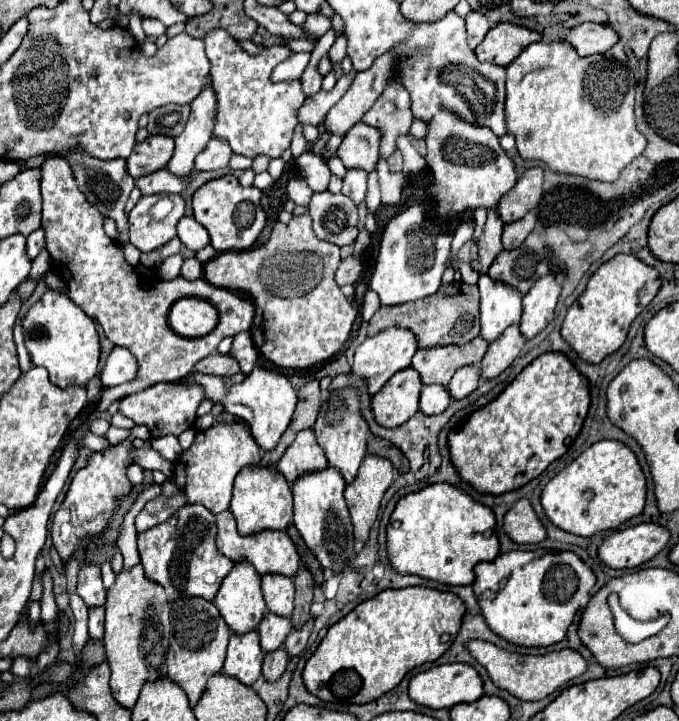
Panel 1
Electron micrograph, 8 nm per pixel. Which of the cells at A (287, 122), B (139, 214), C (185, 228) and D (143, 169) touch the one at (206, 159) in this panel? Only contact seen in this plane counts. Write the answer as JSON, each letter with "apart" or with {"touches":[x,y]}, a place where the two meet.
{"A":{"touches":[224,141]},"B":"apart","C":"apart","D":"apart"}

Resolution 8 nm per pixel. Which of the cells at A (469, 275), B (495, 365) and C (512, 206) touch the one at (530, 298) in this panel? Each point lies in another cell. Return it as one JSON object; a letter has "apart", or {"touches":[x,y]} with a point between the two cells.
{"A":"apart","B":{"touches":[521,333]},"C":"apart"}

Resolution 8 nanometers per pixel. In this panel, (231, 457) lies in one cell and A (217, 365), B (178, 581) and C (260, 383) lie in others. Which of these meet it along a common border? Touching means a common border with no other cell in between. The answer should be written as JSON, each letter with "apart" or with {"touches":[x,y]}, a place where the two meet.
{"A":"apart","B":{"touches":[204,507]},"C":{"touches":[253,437]}}

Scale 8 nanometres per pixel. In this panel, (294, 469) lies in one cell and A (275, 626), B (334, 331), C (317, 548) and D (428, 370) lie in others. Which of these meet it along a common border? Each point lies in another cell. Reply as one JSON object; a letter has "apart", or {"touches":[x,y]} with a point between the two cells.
{"A":"apart","B":"apart","C":{"touches":[307,473]},"D":"apart"}

